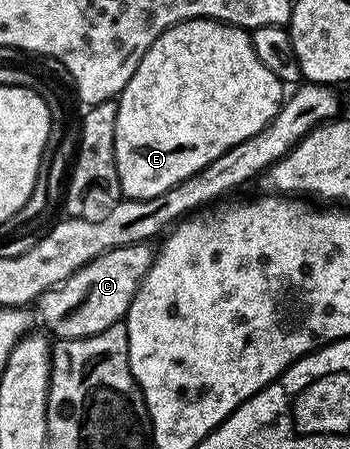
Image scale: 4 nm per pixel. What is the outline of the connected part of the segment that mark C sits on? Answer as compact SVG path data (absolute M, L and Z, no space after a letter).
M146 242L114 248L107 250L105 254L99 254L94 260L78 268L78 272L74 272L58 285L51 286L36 299L34 314L39 325L41 322L45 326L41 327L57 339L85 338L110 328L127 315L153 257L153 247Z

